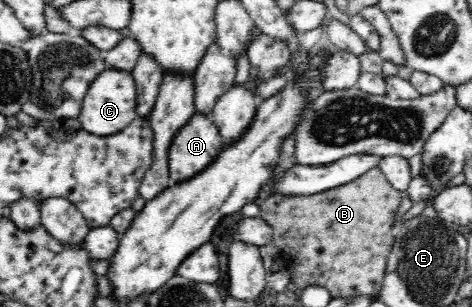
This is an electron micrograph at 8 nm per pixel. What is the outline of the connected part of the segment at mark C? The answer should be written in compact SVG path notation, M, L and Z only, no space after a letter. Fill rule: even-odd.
M107 67L88 86L77 118L86 132L100 137L115 135L137 118L136 106L137 93L132 73Z

